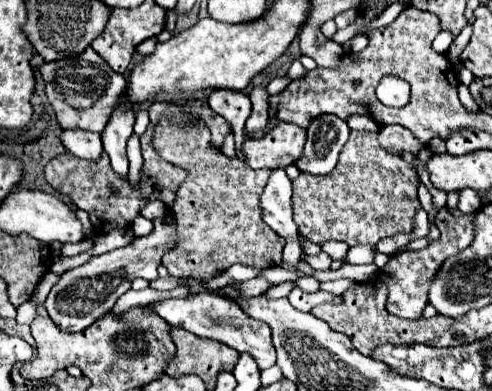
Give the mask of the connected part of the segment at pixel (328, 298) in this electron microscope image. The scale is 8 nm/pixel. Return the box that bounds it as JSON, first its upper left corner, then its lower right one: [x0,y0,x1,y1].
[288,286,341,312]

